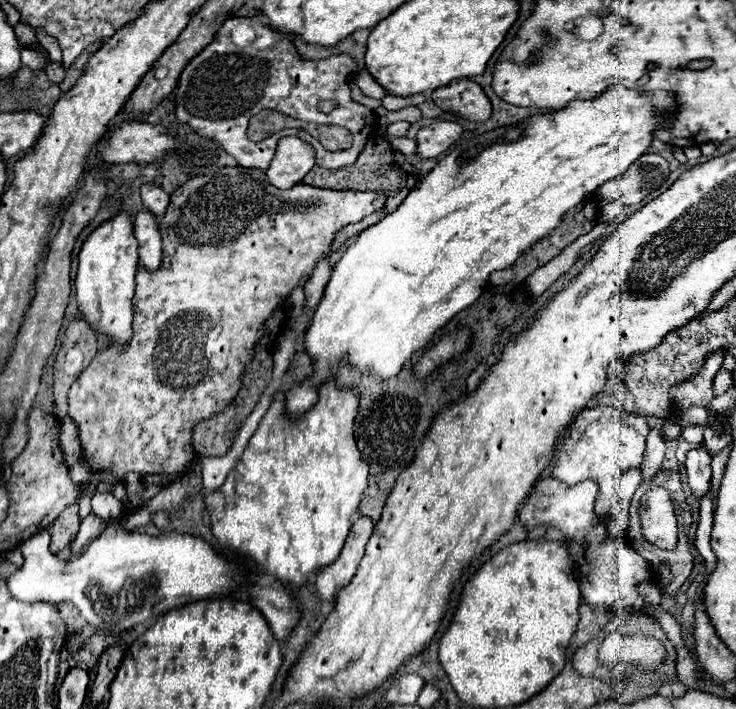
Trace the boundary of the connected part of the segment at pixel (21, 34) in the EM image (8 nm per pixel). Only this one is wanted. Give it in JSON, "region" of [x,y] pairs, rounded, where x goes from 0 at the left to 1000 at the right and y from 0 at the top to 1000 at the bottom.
{"region":[[[26,31],[20,37],[20,48],[23,48],[23,56],[26,56],[29,65],[34,65],[34,68],[53,68],[53,56],[50,56],[48,45],[37,34]]]}

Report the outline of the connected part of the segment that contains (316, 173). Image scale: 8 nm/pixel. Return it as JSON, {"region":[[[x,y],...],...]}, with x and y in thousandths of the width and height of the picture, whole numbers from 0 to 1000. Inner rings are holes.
{"region":[[[504,195],[499,197],[493,214],[488,217],[488,226],[471,237],[461,237],[461,240],[447,240],[447,237],[436,237],[436,234],[425,234],[423,243],[412,251],[414,260],[428,260],[433,265],[447,265],[447,268],[512,268],[512,271],[520,271],[523,274],[523,291],[512,299],[507,299],[504,305],[496,305],[490,313],[485,316],[477,316],[466,324],[461,324],[455,330],[455,341],[452,341],[452,355],[458,355],[463,347],[469,347],[480,333],[485,333],[490,324],[501,322],[504,316],[515,313],[520,305],[531,302],[548,282],[550,276],[558,271],[558,265],[567,260],[567,240],[561,231],[553,228],[553,223],[542,214],[542,212],[534,212],[531,203],[523,197],[523,195]]]}

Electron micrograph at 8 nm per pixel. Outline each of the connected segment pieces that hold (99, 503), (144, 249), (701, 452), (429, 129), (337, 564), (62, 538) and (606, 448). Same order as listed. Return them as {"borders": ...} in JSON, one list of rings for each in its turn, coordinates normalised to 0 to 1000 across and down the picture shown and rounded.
{"borders":[[[[126,691],[124,697],[124,714],[132,728],[137,728],[143,736],[156,736],[167,728],[167,711],[145,691]]],[[[192,296],[183,305],[183,333],[189,339],[189,372],[211,381],[219,372],[219,330],[205,299]]],[[[955,629],[933,638],[931,666],[933,666],[936,688],[952,705],[955,694],[963,691],[963,680],[966,680],[966,640]]],[[[591,169],[567,186],[567,217],[572,223],[591,223],[610,212],[626,195],[626,189],[629,178],[624,172]]],[[[490,728],[488,733],[482,733],[461,787],[452,795],[447,795],[444,801],[436,801],[431,807],[428,827],[439,846],[452,849],[458,843],[461,832],[477,821],[477,815],[482,812],[485,798],[496,781],[496,767],[504,759],[507,745],[510,745],[510,739],[504,736],[504,731]]],[[[105,714],[91,717],[67,745],[69,750],[69,779],[77,781],[80,776],[91,773],[94,764],[102,759],[107,748],[107,728],[105,728]]],[[[833,573],[792,575],[781,587],[779,598],[773,601],[773,615],[757,632],[754,660],[749,671],[770,683],[784,683],[784,677],[803,674],[817,683],[814,697],[819,700],[819,691],[825,697],[827,677],[838,677],[855,660],[871,657],[879,612],[882,612],[882,601],[876,587],[846,581],[838,590],[838,575]]]]}

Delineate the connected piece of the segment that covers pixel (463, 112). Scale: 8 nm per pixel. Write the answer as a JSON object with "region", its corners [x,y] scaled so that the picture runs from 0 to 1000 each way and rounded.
{"region":[[[637,110],[618,113],[586,133],[588,144],[602,155],[640,172],[656,172],[667,161],[667,144],[654,121]]]}

